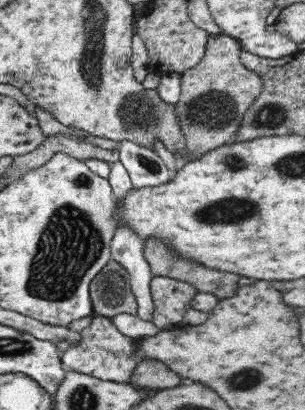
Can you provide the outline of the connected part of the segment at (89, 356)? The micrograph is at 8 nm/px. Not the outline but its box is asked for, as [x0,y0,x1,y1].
[61,316,138,383]

